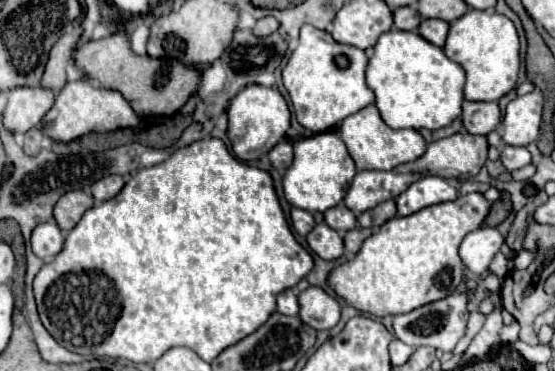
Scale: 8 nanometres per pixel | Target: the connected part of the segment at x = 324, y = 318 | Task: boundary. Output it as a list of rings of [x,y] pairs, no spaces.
[[[309,286],[299,294],[299,318],[315,330],[329,330],[341,318],[339,302],[319,286]]]

